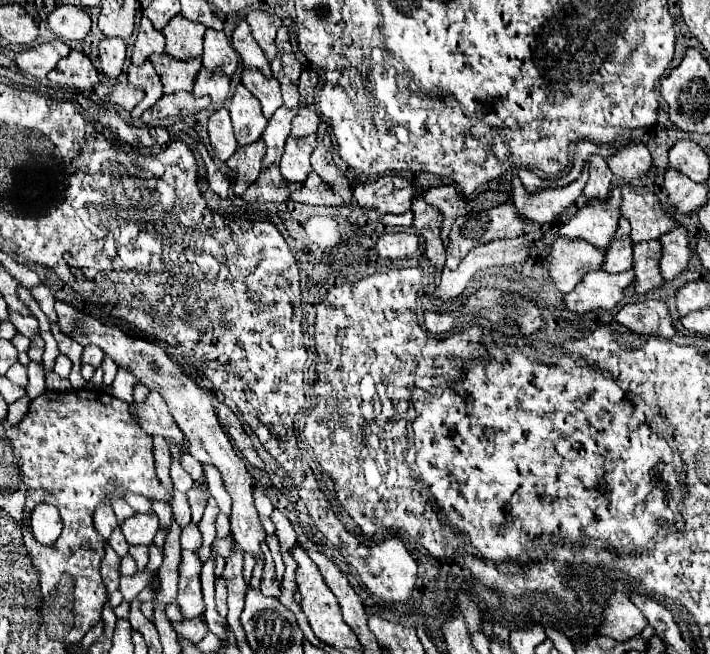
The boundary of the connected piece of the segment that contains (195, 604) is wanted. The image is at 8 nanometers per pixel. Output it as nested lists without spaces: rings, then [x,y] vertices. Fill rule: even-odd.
[[[183,550],[183,560],[179,566],[179,594],[177,604],[185,618],[197,618],[205,610],[203,592],[201,592],[201,568],[203,562],[199,560],[197,552]]]

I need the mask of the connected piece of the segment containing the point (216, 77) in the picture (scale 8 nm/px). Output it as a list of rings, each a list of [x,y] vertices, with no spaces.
[[[199,70],[193,86],[193,94],[199,96],[209,96],[215,104],[221,104],[227,100],[229,94],[229,78],[227,74],[211,74],[211,70]]]

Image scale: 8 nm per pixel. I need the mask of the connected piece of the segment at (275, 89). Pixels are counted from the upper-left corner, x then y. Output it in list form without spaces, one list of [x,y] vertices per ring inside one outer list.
[[[243,70],[241,72],[241,82],[247,90],[251,90],[253,96],[259,98],[261,106],[263,106],[263,116],[271,118],[273,112],[283,106],[281,100],[281,86],[277,78],[265,78],[263,74],[259,74],[257,70]]]

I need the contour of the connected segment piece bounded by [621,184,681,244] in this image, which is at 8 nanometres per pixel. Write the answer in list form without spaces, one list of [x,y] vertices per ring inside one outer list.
[[[623,186],[621,216],[631,222],[631,240],[635,244],[643,240],[657,240],[663,234],[671,232],[675,226],[681,226],[661,208],[661,200],[657,198],[657,194],[645,186]]]

